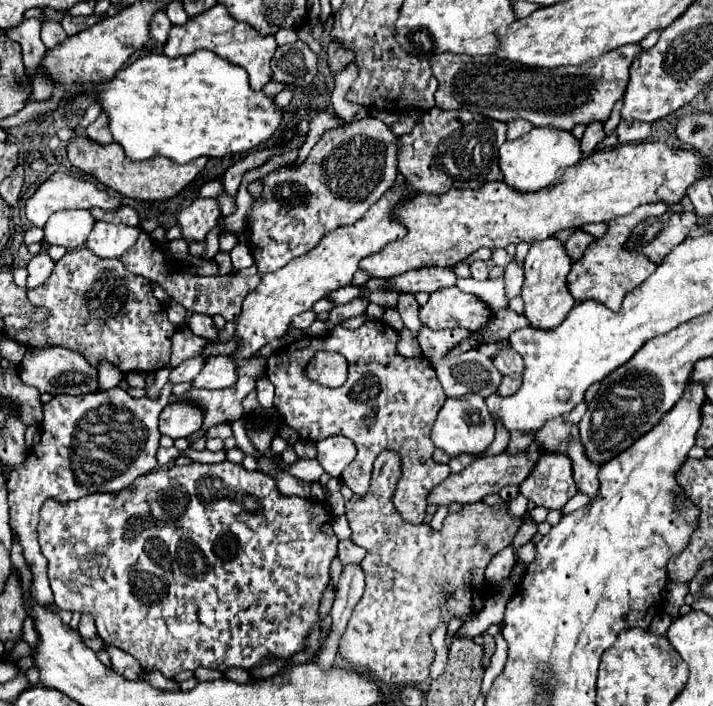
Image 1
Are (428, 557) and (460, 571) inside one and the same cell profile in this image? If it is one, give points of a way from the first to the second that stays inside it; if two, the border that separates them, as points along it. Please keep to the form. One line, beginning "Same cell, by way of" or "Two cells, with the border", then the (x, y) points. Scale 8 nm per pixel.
Same cell, by way of (442, 572)

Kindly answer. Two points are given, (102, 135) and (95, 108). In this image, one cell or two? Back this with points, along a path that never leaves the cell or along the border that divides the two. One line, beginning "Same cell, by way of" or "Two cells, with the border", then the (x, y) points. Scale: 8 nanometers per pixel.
Two cells, with the border (82, 131), (86, 130), (89, 124), (93, 124), (93, 122), (95, 122), (95, 120), (97, 120), (97, 118), (99, 118), (99, 116), (102, 113)

